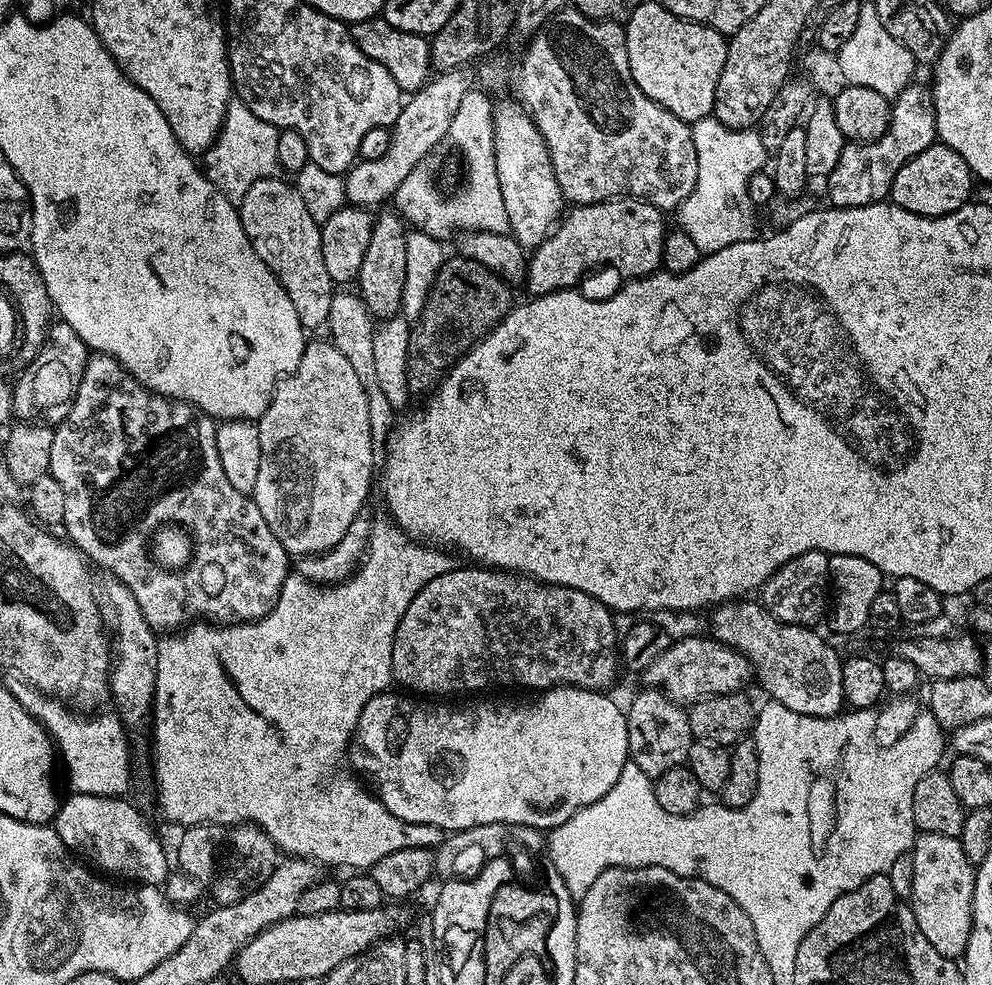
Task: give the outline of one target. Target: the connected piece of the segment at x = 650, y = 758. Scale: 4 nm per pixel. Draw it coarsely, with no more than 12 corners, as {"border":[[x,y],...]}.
{"border":[[660,689],[626,704],[628,755],[648,776],[681,767],[687,711]]}

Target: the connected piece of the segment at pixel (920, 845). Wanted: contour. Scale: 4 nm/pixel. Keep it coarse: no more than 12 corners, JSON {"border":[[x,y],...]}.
{"border":[[919,833],[910,907],[938,954],[963,957],[976,868],[959,839]]}

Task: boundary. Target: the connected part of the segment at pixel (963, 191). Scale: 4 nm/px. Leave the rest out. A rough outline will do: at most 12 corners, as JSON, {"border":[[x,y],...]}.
{"border":[[937,142],[894,174],[890,200],[945,216],[973,199],[962,154]]}

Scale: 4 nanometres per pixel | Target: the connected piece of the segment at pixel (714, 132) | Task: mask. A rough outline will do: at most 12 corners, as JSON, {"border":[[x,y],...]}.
{"border":[[692,124],[698,182],[679,227],[701,254],[757,239],[759,131]]}

